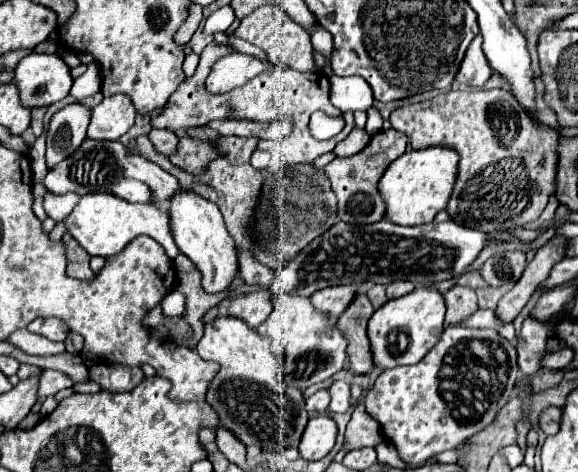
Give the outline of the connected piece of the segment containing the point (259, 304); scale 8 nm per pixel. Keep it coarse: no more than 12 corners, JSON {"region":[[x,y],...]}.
{"region":[[255,290],[223,300],[203,316],[241,318],[249,328],[261,326],[273,312],[271,292]]}

